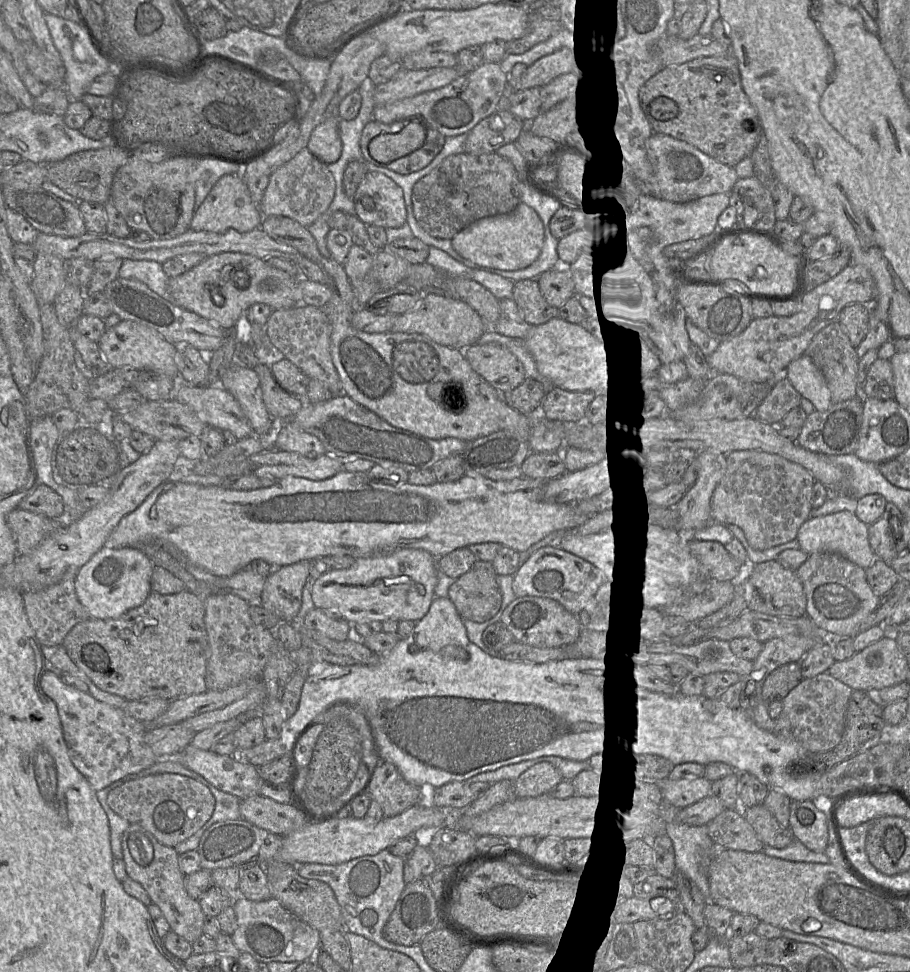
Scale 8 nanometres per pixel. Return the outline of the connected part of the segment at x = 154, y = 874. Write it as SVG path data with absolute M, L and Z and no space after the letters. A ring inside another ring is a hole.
M130 824L121 840L123 860L128 877L140 883L151 901L163 912L170 930L193 943L203 934L206 915L197 899L193 899L184 885L185 875L179 868L174 847L161 844L149 831L138 824Z

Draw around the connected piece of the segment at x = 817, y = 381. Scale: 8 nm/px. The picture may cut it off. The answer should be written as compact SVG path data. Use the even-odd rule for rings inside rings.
M806 354L793 360L786 369L786 377L800 395L810 400L817 411L826 411L833 404L826 380Z

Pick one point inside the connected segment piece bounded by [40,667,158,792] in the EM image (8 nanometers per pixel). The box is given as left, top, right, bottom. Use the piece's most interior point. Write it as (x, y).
(105, 744)

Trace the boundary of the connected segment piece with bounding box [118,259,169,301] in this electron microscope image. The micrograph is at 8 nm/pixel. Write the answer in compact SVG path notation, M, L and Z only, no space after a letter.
M123 259L118 278L139 280L169 301L167 291L169 278L163 271L162 264L156 261Z

